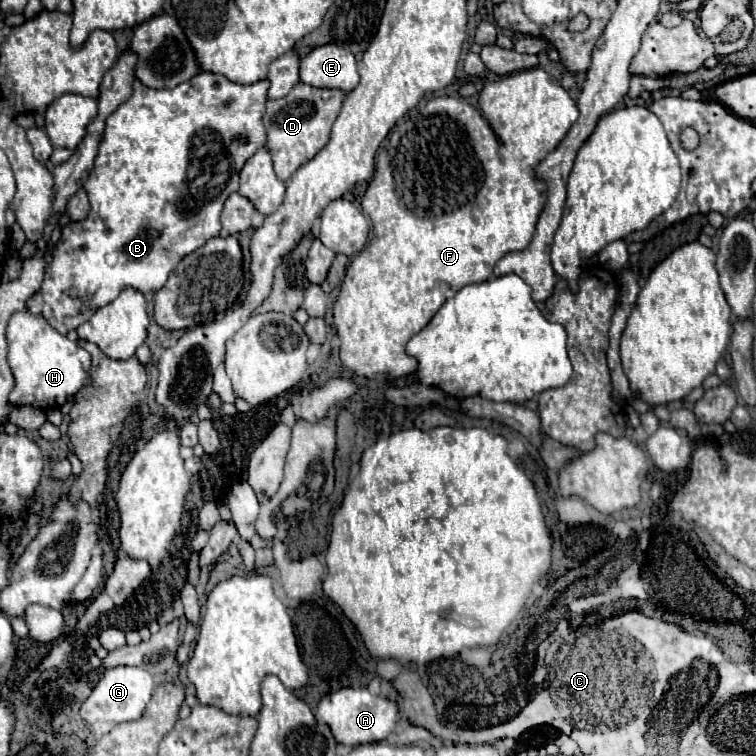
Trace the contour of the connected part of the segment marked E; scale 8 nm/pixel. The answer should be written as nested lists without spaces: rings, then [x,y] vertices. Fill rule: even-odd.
[[[323,44],[301,60],[301,82],[315,88],[335,88],[349,94],[357,82],[355,56],[339,44]]]

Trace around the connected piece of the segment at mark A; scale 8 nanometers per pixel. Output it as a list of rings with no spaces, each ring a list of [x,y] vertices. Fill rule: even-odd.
[[[341,688],[337,692],[331,692],[321,698],[315,710],[315,720],[319,724],[327,724],[339,744],[345,746],[357,746],[357,744],[369,744],[369,742],[379,742],[393,732],[397,724],[397,704],[383,698],[383,696],[373,696],[369,694],[367,688]]]

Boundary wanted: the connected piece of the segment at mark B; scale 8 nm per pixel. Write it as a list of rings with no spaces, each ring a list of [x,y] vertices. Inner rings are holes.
[[[199,72],[175,88],[161,90],[147,88],[135,80],[133,94],[105,120],[95,166],[83,186],[91,202],[91,212],[85,220],[71,222],[61,230],[61,240],[53,250],[53,262],[45,268],[45,280],[39,292],[27,300],[27,308],[35,314],[43,314],[53,328],[67,334],[85,322],[95,308],[113,302],[125,286],[137,288],[143,294],[163,288],[183,256],[195,252],[209,238],[219,236],[219,216],[227,196],[239,188],[243,164],[265,146],[261,116],[265,112],[267,90],[269,80],[241,86],[213,72]],[[197,146],[221,146],[221,162],[215,164],[215,170],[209,176],[209,192],[205,192],[203,198],[189,192],[189,166]]]

